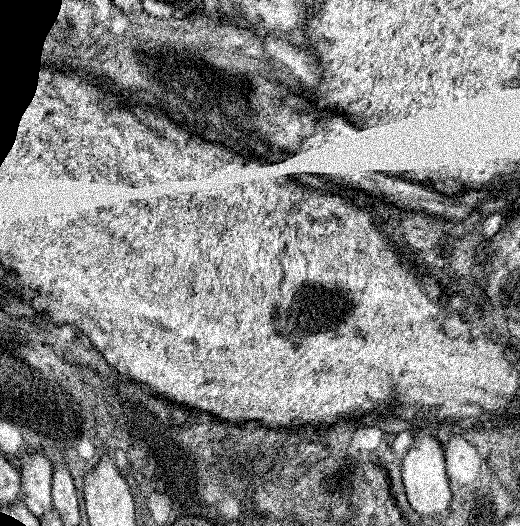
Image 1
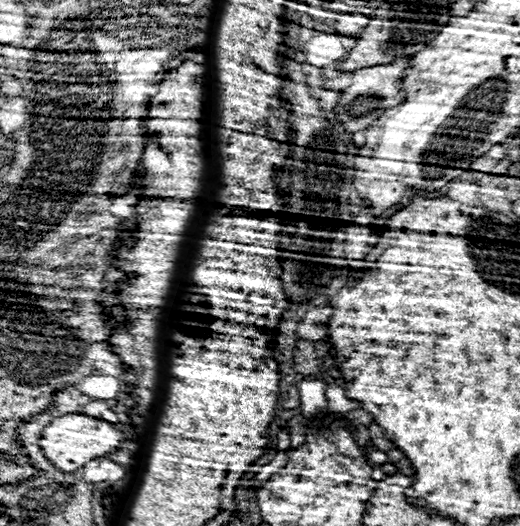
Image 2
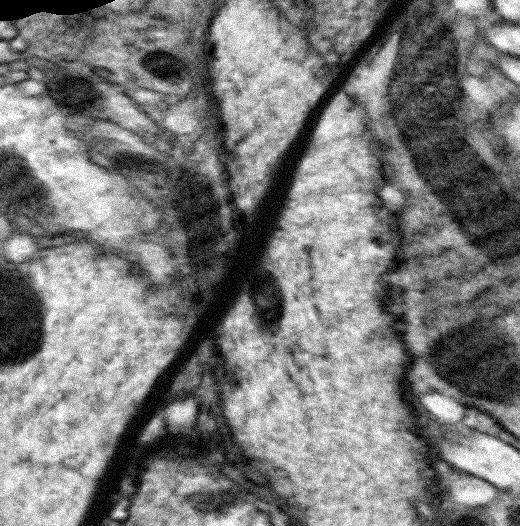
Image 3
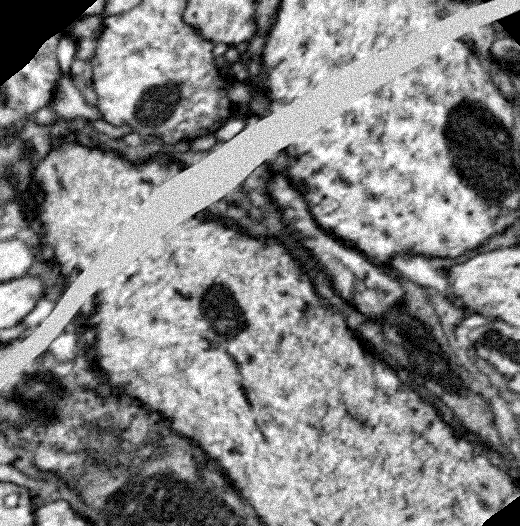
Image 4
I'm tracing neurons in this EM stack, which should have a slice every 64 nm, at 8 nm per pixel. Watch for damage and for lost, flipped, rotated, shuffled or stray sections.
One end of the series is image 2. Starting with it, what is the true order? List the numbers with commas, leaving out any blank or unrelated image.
2, 3, 4, 1

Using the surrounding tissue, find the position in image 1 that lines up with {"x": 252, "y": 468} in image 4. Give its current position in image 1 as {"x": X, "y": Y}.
{"x": 184, "y": 374}

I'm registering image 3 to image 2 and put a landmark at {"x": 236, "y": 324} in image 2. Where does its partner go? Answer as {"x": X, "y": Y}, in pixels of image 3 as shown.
{"x": 237, "y": 325}

